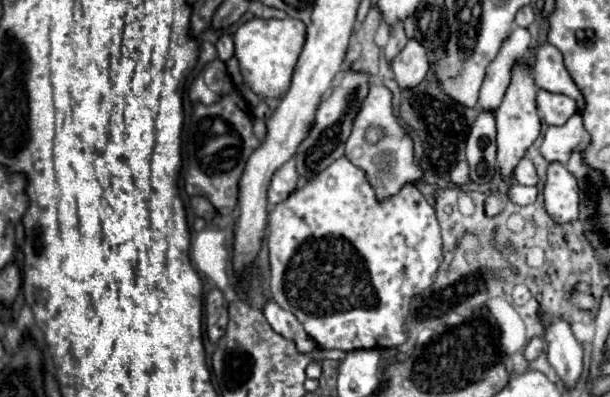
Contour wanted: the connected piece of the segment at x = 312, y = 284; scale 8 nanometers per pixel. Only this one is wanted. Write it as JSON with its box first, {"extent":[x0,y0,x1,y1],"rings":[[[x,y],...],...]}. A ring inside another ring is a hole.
{"extent":[269,156,443,352],"rings":[[[341,156],[327,170],[323,170],[319,176],[309,180],[305,186],[293,190],[287,200],[283,200],[275,208],[271,208],[271,212],[269,212],[269,262],[271,262],[269,284],[271,284],[273,300],[281,308],[295,314],[295,318],[301,322],[301,326],[305,328],[309,338],[313,338],[321,350],[335,350],[337,348],[337,350],[351,352],[351,350],[359,350],[359,348],[397,348],[409,338],[409,330],[407,330],[405,320],[407,320],[413,296],[425,292],[425,288],[429,288],[433,284],[433,280],[437,276],[437,268],[443,262],[441,232],[439,232],[439,224],[437,224],[437,216],[435,216],[433,206],[423,198],[423,194],[415,186],[405,186],[391,200],[377,202],[375,192],[365,178],[365,172],[361,168],[353,166],[345,156]]]}

